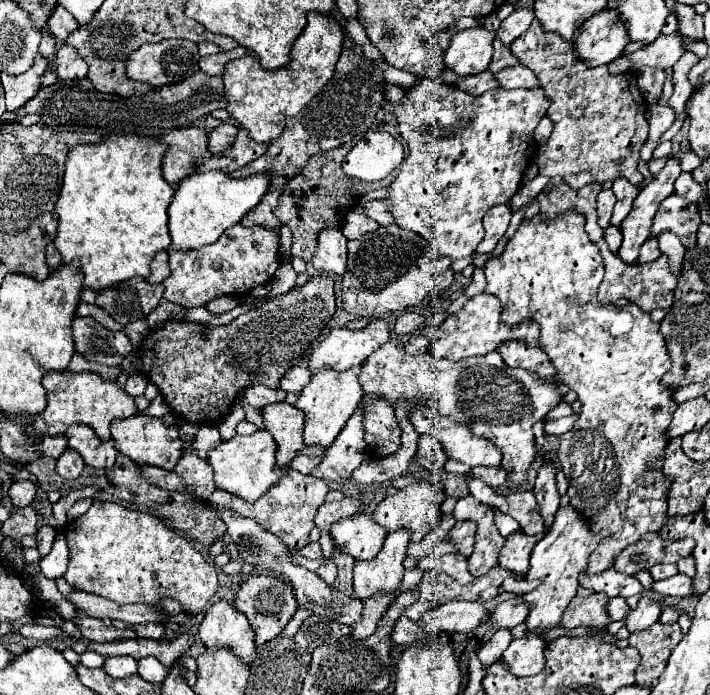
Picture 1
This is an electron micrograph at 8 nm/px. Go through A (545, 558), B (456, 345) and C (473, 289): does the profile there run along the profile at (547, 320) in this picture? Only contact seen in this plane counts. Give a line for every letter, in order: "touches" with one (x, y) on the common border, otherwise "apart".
A: touches (582, 518)
B: touches (512, 324)
C: touches (485, 279)

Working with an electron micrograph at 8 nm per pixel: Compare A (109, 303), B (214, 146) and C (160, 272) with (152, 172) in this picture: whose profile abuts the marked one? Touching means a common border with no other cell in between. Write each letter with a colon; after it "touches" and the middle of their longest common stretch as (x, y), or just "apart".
A: touches (122, 281)
B: apart
C: touches (152, 259)

